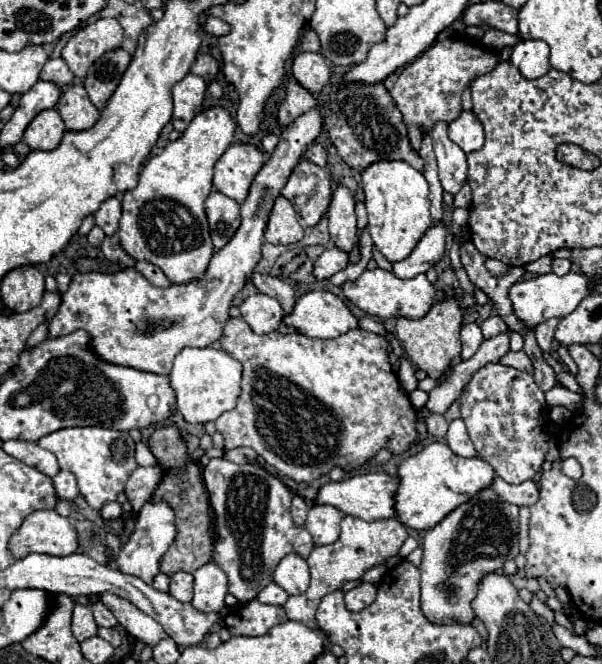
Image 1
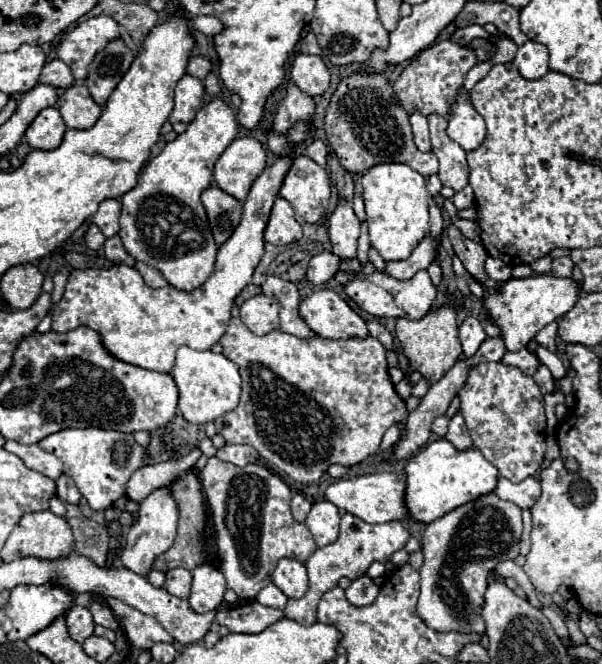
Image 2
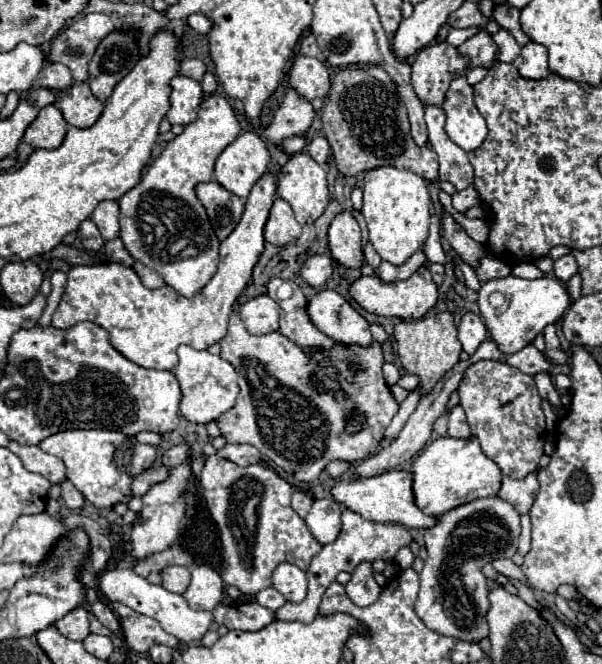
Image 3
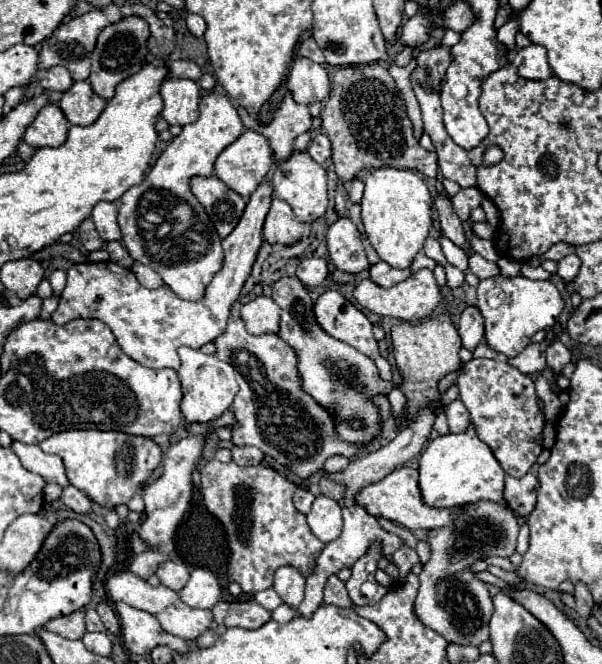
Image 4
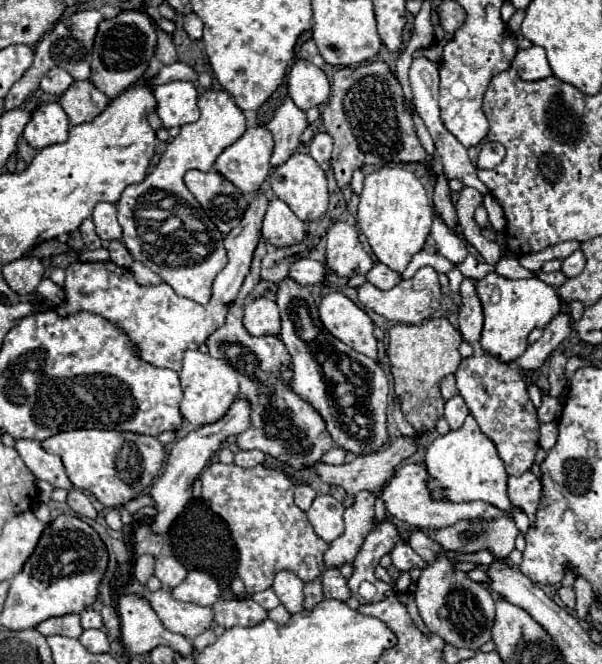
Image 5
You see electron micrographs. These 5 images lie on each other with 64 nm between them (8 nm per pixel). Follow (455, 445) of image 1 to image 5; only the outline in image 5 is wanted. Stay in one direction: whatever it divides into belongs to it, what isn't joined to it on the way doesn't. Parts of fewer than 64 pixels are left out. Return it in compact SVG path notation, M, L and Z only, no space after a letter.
M454 396L454 398L450 398L450 400L446 402L444 418L448 420L448 424L450 424L452 430L460 428L460 426L464 424L464 420L466 420L468 414L470 414L470 412L468 412L468 408L466 408L466 404L464 404L464 400L462 400L460 396Z

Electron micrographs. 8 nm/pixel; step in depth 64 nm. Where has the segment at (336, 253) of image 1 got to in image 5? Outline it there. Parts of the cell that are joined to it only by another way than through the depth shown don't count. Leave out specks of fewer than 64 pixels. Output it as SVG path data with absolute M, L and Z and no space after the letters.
M302 258L290 266L290 278L294 278L298 284L318 284L324 278L324 264L312 258Z

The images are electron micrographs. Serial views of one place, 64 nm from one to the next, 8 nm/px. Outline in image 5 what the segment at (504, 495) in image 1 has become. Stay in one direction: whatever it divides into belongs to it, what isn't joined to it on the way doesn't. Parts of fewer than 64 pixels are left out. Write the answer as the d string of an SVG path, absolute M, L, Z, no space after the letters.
M530 470L522 476L508 478L508 498L530 518L530 524L534 524L534 514L540 502L540 490L540 480Z

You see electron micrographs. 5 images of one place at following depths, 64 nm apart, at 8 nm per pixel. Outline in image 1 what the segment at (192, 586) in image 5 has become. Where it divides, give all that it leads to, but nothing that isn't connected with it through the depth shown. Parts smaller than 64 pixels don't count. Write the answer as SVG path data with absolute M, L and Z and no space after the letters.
M208 562L194 572L194 600L192 606L200 612L224 612L224 598L228 594L226 574Z

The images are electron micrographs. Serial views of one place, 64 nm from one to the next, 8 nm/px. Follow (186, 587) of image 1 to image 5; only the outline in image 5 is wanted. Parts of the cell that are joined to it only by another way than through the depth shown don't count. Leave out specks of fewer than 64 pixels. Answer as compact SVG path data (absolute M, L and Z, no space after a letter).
M160 556L160 558L156 558L154 574L162 582L164 588L176 588L178 584L184 582L184 578L188 576L188 570L176 558Z

